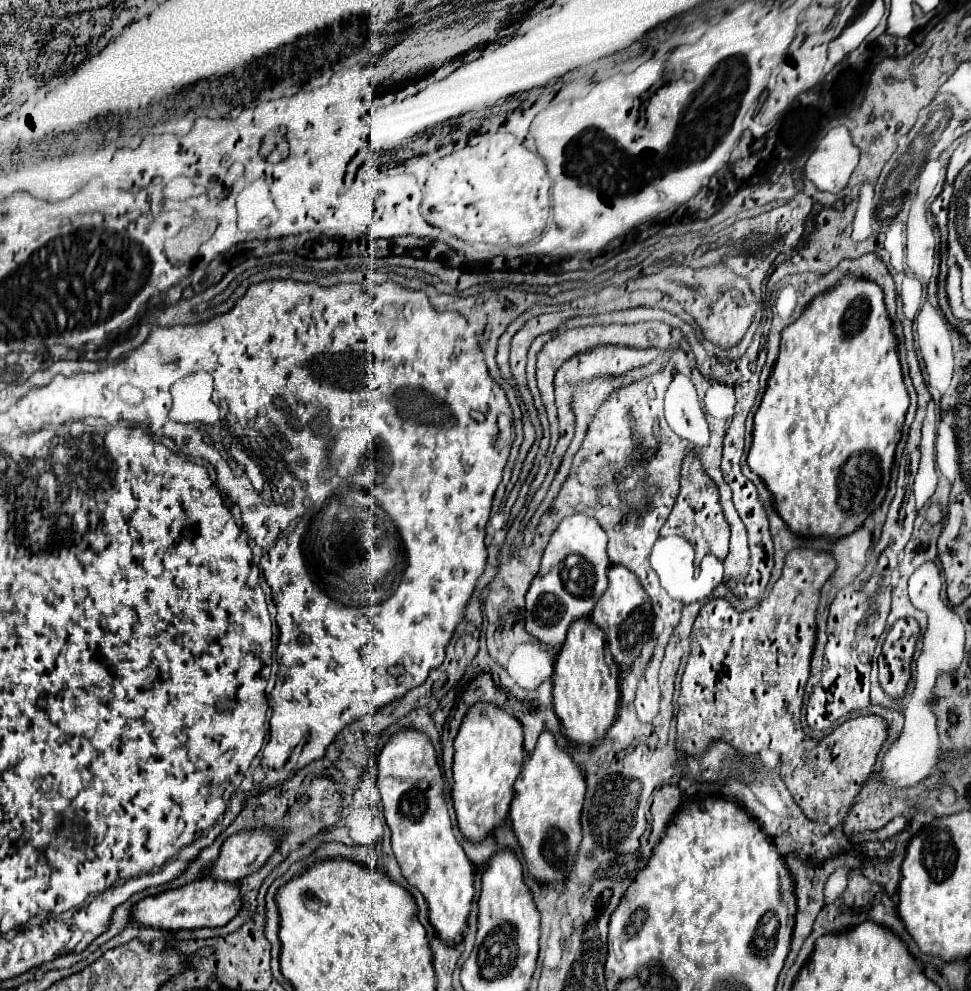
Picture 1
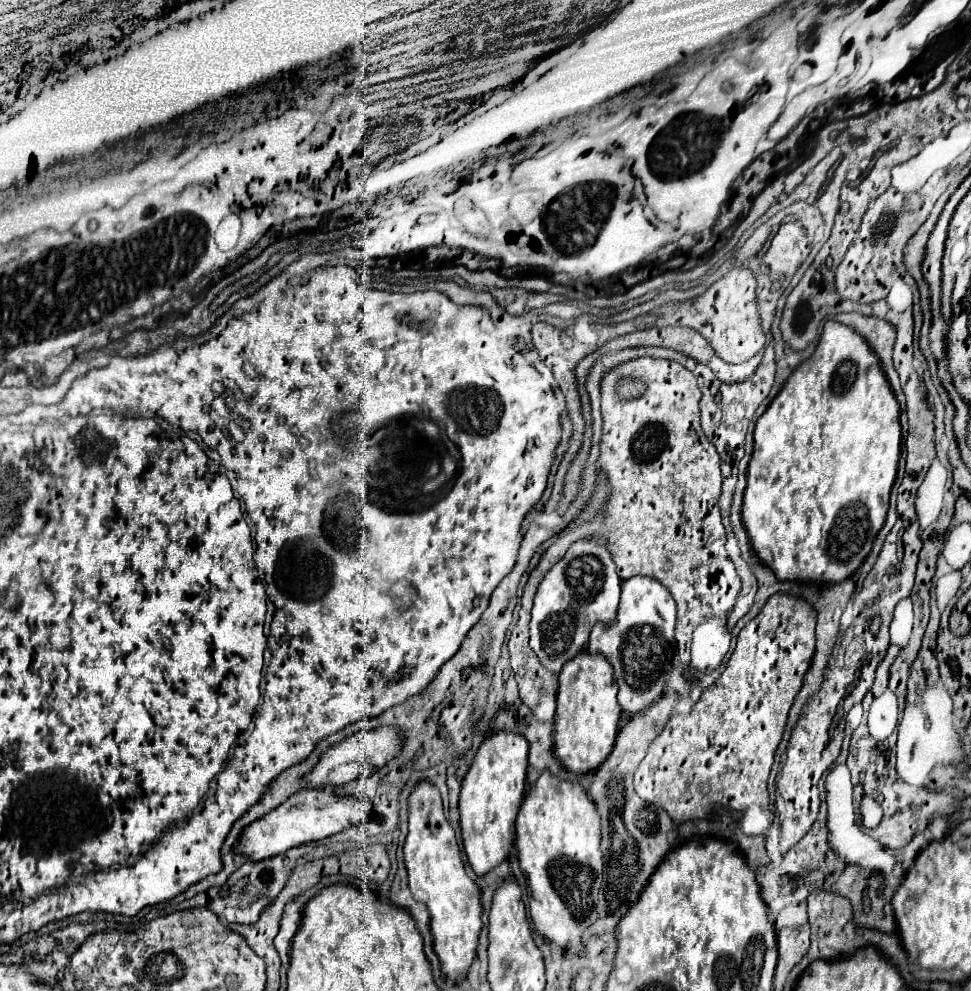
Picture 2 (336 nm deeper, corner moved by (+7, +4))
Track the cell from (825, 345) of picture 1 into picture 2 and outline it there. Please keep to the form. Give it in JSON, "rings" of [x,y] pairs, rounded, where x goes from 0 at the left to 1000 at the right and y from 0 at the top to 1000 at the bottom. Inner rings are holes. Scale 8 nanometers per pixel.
{"rings":[[[850,323],[846,343],[839,351],[839,355],[827,363],[817,377],[811,381],[802,398],[794,404],[790,414],[782,420],[775,436],[775,460],[769,474],[769,492],[765,498],[765,529],[773,543],[773,551],[780,557],[780,561],[798,577],[802,585],[829,585],[829,587],[841,587],[841,589],[860,589],[864,585],[874,583],[883,571],[891,565],[895,559],[899,545],[903,537],[907,535],[913,513],[916,513],[916,496],[924,480],[924,466],[928,458],[928,428],[926,428],[926,406],[924,400],[907,371],[905,361],[901,359],[899,351],[876,331],[858,323]]]}

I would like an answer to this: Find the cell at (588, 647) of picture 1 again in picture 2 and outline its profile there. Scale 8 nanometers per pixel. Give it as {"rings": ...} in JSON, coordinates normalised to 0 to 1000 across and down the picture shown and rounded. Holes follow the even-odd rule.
{"rings":[[[605,656],[596,658],[590,666],[586,666],[578,680],[576,680],[576,696],[574,696],[574,718],[572,718],[572,761],[576,769],[592,781],[611,779],[617,775],[617,771],[629,761],[633,743],[637,739],[637,725],[640,725],[640,712],[635,708],[635,690],[631,686],[631,672],[619,662],[609,660]]]}

